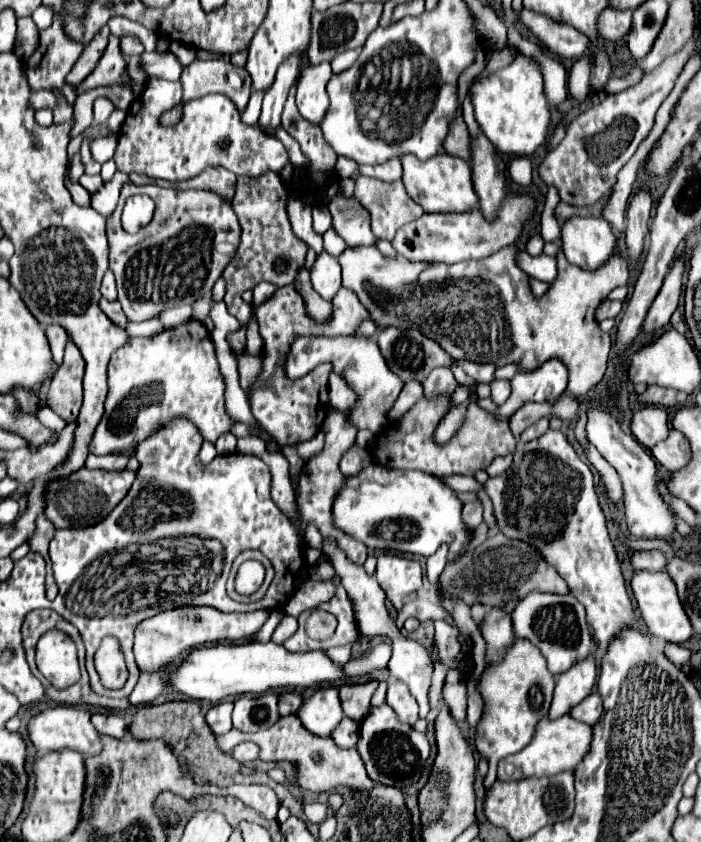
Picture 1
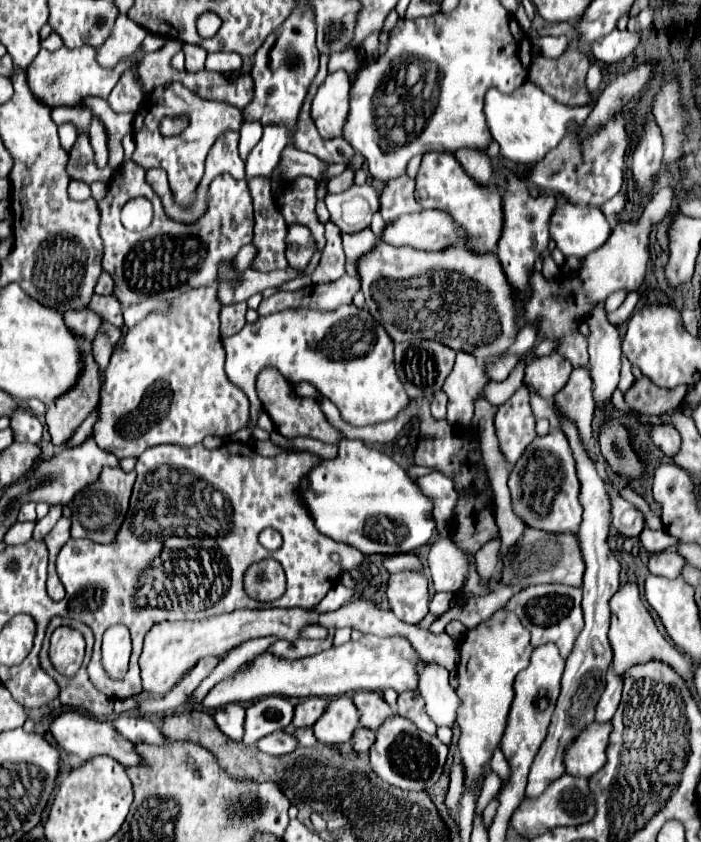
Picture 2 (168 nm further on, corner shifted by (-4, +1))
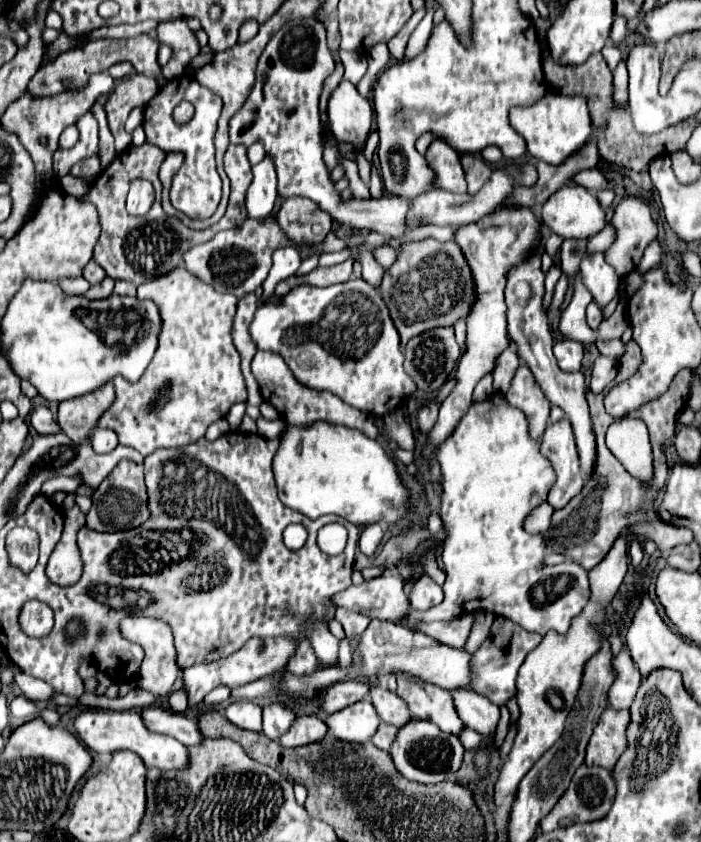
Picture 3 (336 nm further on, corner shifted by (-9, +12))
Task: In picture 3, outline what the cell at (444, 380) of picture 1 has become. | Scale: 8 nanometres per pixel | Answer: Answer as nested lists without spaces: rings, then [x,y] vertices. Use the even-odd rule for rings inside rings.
[[[432,402],[430,406],[426,406],[426,408],[422,408],[418,414],[416,414],[416,422],[418,422],[418,430],[422,432],[422,434],[428,434],[430,432],[430,428],[436,424],[436,416],[438,416],[438,404],[436,402]]]

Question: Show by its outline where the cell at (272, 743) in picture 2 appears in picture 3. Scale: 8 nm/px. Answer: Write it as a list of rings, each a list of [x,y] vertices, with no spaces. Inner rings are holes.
[[[308,714],[308,716],[296,718],[292,728],[278,742],[284,748],[298,748],[298,746],[306,746],[322,740],[326,732],[328,732],[328,726],[322,722],[322,718],[318,718],[316,714]]]

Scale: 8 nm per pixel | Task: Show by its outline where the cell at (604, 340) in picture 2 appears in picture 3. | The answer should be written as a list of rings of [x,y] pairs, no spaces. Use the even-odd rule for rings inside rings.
[[[604,252],[584,256],[580,264],[580,272],[582,272],[582,282],[588,286],[588,290],[592,292],[592,298],[600,306],[606,306],[610,300],[616,298],[620,278],[614,272],[614,268],[606,264]]]

